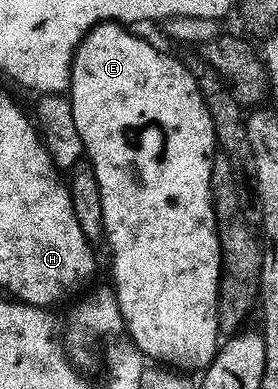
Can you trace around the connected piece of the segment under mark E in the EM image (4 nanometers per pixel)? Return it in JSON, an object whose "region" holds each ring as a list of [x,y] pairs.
{"region":[[[102,21],[90,26],[87,34],[81,38],[77,51],[73,54],[73,66],[69,68],[69,89],[67,98],[70,101],[71,112],[75,117],[75,127],[82,138],[84,154],[93,167],[95,177],[99,181],[99,193],[103,201],[103,225],[109,243],[109,251],[113,254],[112,286],[117,293],[121,316],[125,318],[125,331],[132,346],[141,352],[146,360],[180,369],[185,373],[200,372],[208,367],[219,350],[219,328],[217,326],[217,302],[221,297],[221,246],[217,236],[217,222],[213,212],[213,190],[211,189],[211,173],[213,172],[213,157],[215,140],[211,117],[205,108],[201,90],[191,73],[185,68],[179,58],[172,59],[164,55],[157,47],[152,47],[145,39],[132,35],[132,30],[126,29],[120,23]]]}

